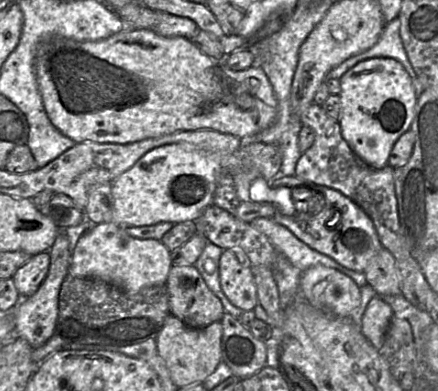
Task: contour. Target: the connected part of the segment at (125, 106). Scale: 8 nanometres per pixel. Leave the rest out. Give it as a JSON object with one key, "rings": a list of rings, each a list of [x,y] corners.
{"rings":[[[131,30],[115,34],[100,41],[77,42],[55,37],[42,42],[36,52],[34,71],[46,114],[52,124],[66,137],[76,143],[93,141],[96,143],[134,143],[144,139],[162,137],[179,131],[213,130],[238,138],[247,138],[269,128],[277,118],[278,101],[273,87],[260,66],[245,70],[230,69],[224,60],[212,59],[204,54],[193,42],[181,36],[166,37],[150,30]]]}

